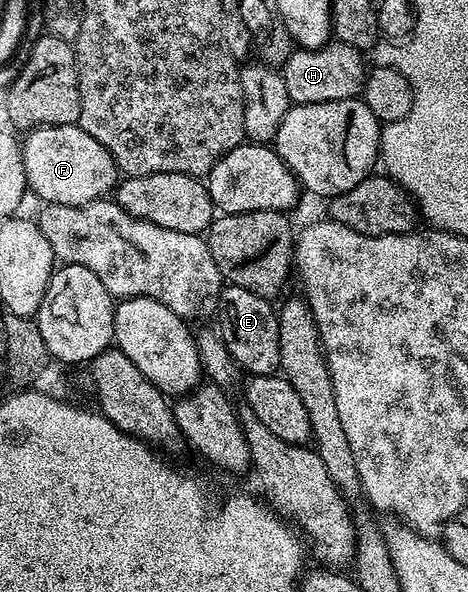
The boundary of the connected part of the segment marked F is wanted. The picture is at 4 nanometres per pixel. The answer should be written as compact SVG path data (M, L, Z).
M79 125L34 127L24 139L21 155L28 190L46 204L82 207L106 198L119 183L117 163L111 153Z

